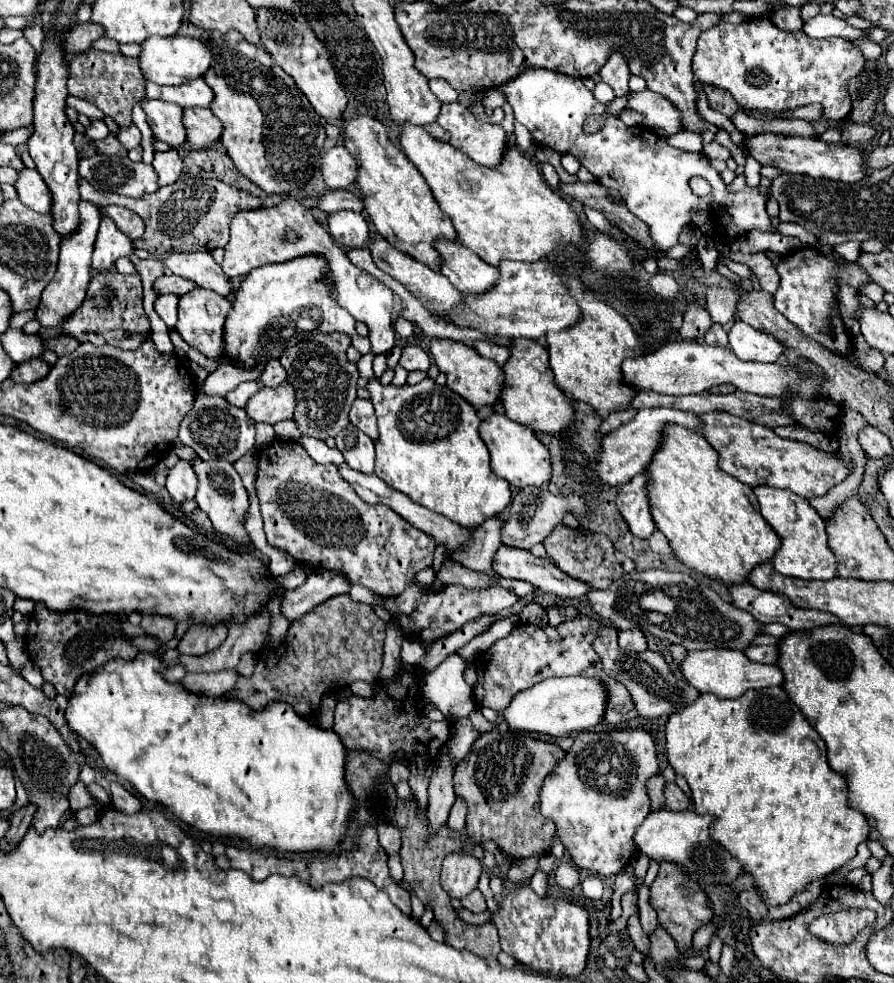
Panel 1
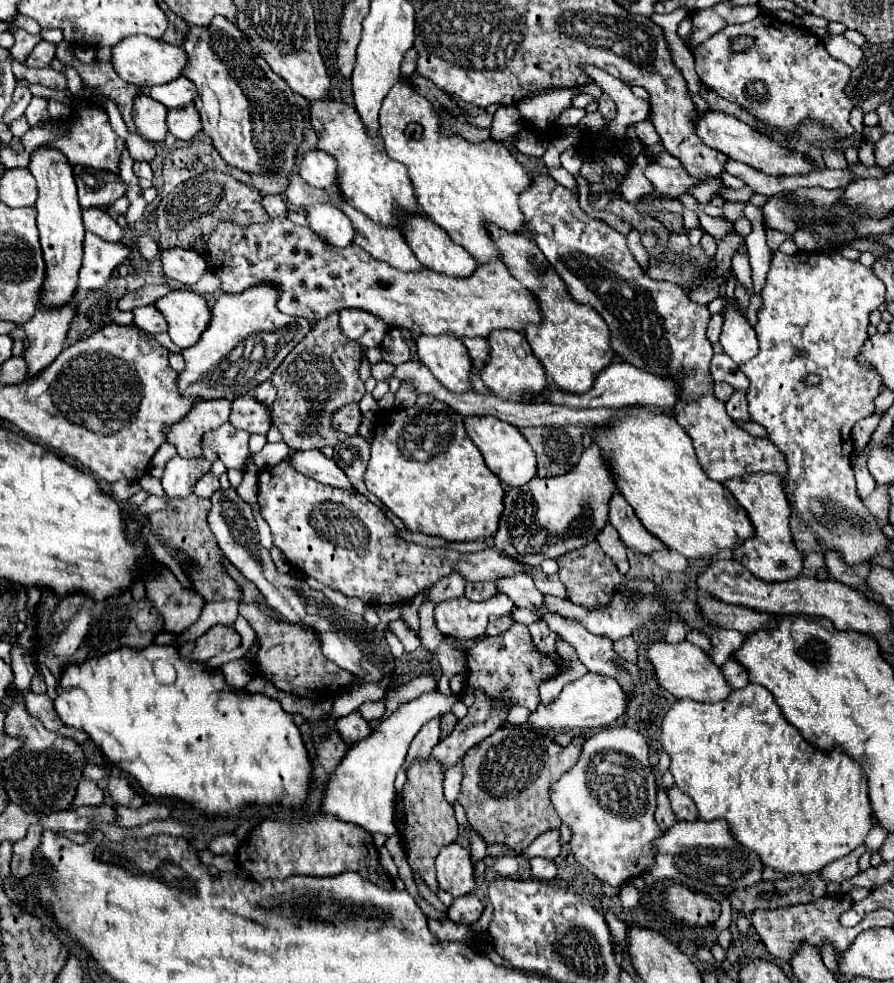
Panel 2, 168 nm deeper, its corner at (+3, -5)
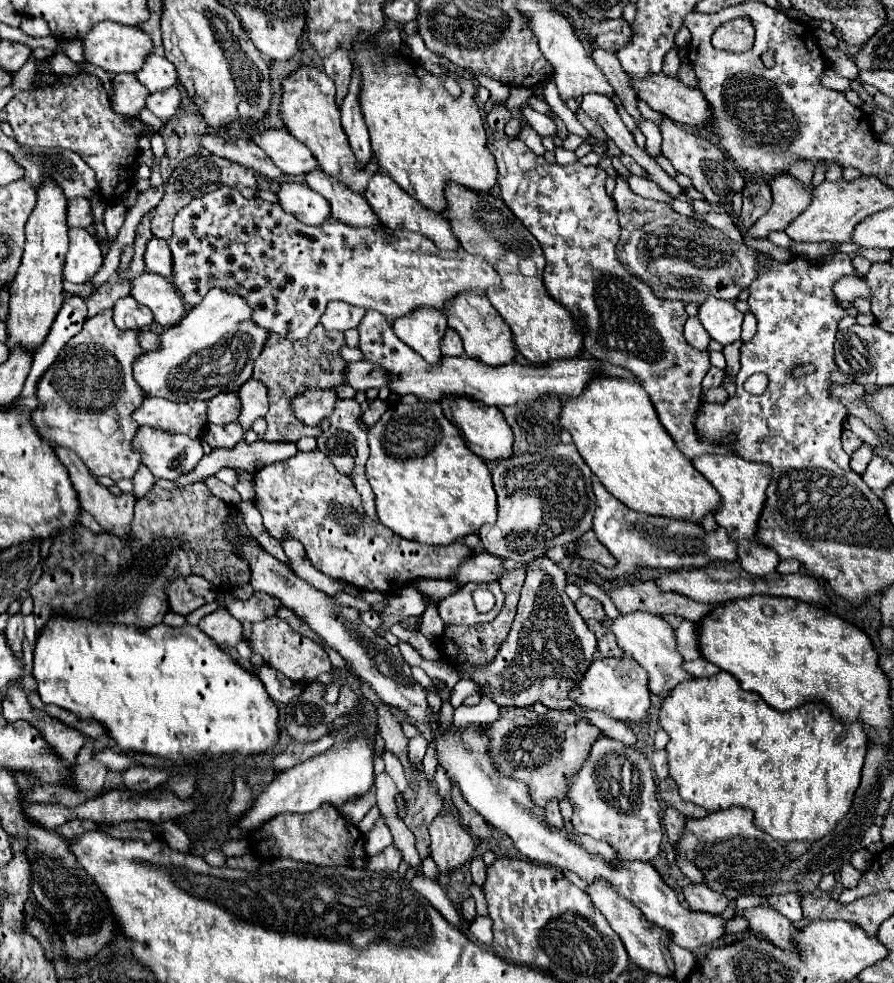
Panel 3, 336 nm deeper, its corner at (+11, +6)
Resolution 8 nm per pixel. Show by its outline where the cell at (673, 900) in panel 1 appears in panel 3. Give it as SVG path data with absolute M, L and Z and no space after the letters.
M688 884L686 888L682 888L682 894L684 894L684 900L688 902L688 906L696 912L720 914L728 906L728 898L724 894L714 892L704 884Z

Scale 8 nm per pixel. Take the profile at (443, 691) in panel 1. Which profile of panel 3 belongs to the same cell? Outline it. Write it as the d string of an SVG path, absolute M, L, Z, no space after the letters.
M354 734L348 738L338 740L332 748L326 752L312 756L300 764L296 764L290 770L280 772L272 784L256 798L254 806L246 816L238 822L238 826L244 830L244 834L252 832L252 828L260 828L260 824L268 822L276 814L282 812L312 812L320 808L320 804L332 804L336 808L342 808L346 802L364 796L370 792L370 788L376 782L374 772L374 760L376 760L376 736L370 734Z

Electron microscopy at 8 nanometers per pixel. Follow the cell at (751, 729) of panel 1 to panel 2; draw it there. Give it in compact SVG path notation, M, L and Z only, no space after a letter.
M746 685L744 689L732 691L724 701L716 701L716 703L700 703L700 701L692 701L692 699L678 699L670 711L664 715L662 719L662 745L664 751L670 755L672 763L670 763L670 771L674 775L676 787L680 787L684 793L690 795L690 799L694 801L700 819L704 821L714 821L714 819L726 819L734 837L738 839L738 843L742 843L744 847L748 847L750 851L758 853L762 863L766 867L784 871L784 873L812 873L812 871L820 871L824 865L848 855L850 851L854 851L858 845L864 843L868 831L872 829L872 821L870 821L870 799L868 799L868 785L866 785L866 773L860 767L858 761L854 761L852 757L848 757L842 747L834 747L832 751L822 751L814 745L810 745L808 741L804 741L804 737L798 733L796 727L792 727L780 707L774 703L772 693L766 687L760 685Z

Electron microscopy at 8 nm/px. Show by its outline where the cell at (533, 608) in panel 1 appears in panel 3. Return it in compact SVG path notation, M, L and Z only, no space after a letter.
M538 558L530 562L516 618L496 658L484 666L458 664L458 676L482 686L480 696L488 696L500 708L532 706L534 702L542 702L548 708L574 708L576 704L568 702L564 694L568 694L568 686L592 664L596 636L590 632L564 588L566 574L552 560Z

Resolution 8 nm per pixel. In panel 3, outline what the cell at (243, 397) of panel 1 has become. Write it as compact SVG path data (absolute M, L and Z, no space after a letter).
M144 398L140 410L136 410L132 418L136 418L140 426L200 438L206 426L206 412L208 412L206 400L168 402L166 398Z

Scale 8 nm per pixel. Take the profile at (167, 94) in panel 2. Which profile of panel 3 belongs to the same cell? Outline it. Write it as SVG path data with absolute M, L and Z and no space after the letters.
M152 53L148 62L144 64L144 68L136 74L136 78L150 92L160 92L160 90L166 90L175 85L178 75L175 66L164 56Z

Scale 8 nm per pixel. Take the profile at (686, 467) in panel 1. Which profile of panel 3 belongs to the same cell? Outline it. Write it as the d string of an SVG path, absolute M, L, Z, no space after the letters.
M596 378L580 398L564 400L560 424L572 434L590 470L628 508L648 516L666 516L694 524L702 524L706 514L716 514L720 508L720 494L680 454L640 384L620 382L618 378Z

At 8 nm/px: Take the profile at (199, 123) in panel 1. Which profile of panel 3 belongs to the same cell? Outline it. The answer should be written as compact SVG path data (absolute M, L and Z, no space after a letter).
M176 86L168 88L168 90L162 90L162 92L156 92L156 94L150 94L148 96L148 102L146 102L146 108L156 114L162 122L170 120L178 108L180 108L180 100L182 100L182 94Z

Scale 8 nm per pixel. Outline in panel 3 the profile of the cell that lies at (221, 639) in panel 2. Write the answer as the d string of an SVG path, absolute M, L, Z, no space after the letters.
M216 610L204 616L198 628L208 634L220 648L236 646L242 640L242 626L226 610Z

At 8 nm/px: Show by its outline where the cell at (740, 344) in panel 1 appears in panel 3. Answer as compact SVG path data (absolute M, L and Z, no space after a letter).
M708 298L700 306L698 316L710 338L720 342L722 346L740 340L740 326L744 314L738 312L730 300Z

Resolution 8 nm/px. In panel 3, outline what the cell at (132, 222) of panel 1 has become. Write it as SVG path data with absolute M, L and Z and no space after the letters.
M72 198L68 200L68 226L74 228L86 228L92 230L94 226L94 214L88 198Z

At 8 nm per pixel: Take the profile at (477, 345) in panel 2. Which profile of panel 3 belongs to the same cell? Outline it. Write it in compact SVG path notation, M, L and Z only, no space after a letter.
M448 328L446 330L444 342L442 342L442 354L444 356L462 356L464 354L462 340L458 338L458 332L454 328Z

